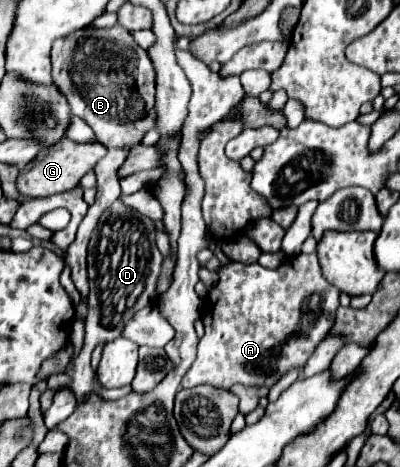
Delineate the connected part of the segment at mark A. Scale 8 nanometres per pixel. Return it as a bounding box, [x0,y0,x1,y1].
[182,254,340,390]

